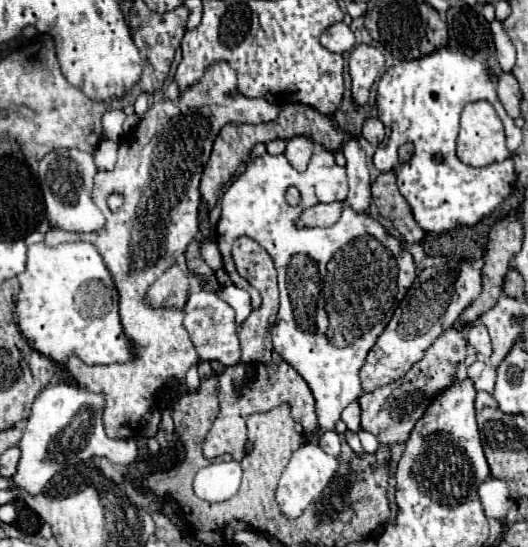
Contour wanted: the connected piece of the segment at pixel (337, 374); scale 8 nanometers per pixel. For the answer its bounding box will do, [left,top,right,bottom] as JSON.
[216,150,416,520]

